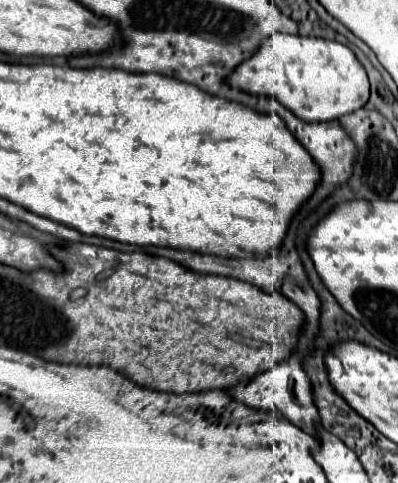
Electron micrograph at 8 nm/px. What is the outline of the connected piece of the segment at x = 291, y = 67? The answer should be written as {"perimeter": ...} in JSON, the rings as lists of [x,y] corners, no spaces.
{"perimeter":[[[273,34],[225,80],[235,90],[253,96],[277,98],[287,110],[305,122],[337,120],[359,110],[369,100],[369,80],[355,54],[335,42],[313,36]]]}

